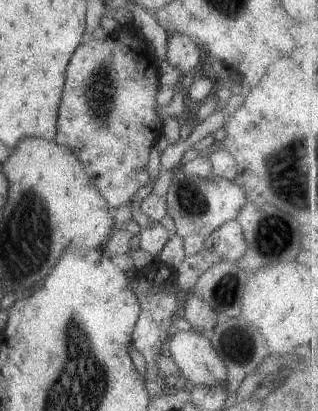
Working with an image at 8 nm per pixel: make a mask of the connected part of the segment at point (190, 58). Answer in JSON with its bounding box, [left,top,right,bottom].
[167,32,200,75]

